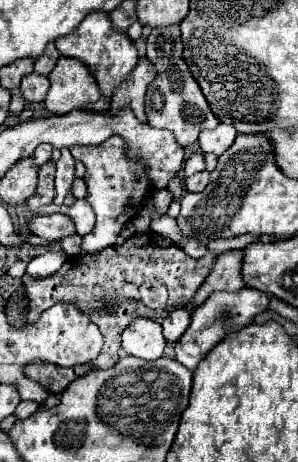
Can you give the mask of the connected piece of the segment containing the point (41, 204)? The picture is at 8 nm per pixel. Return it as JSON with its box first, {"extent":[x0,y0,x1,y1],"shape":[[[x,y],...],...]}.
{"extent":[26,163,56,213],"shape":[[[46,163],[38,171],[38,189],[36,189],[36,193],[26,203],[28,203],[28,207],[30,207],[32,213],[38,213],[38,211],[42,211],[42,209],[46,209],[46,207],[52,205],[54,195],[56,195],[56,191],[54,191],[52,163]]]}

